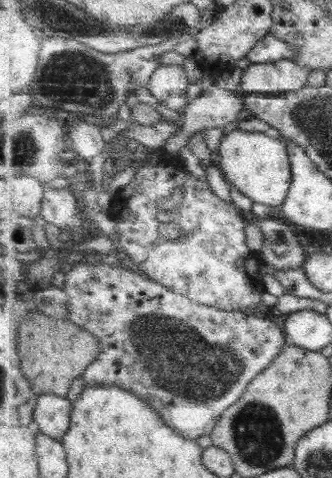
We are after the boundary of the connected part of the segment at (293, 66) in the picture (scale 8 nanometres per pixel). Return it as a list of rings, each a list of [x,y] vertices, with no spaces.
[[[278,60],[265,64],[250,63],[242,76],[243,93],[277,95],[305,87],[310,70],[297,61]]]

